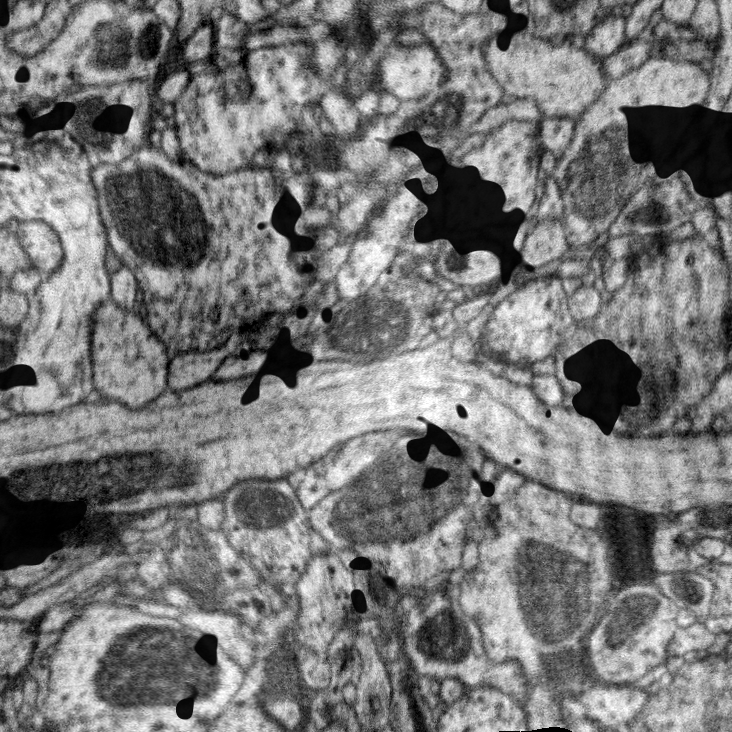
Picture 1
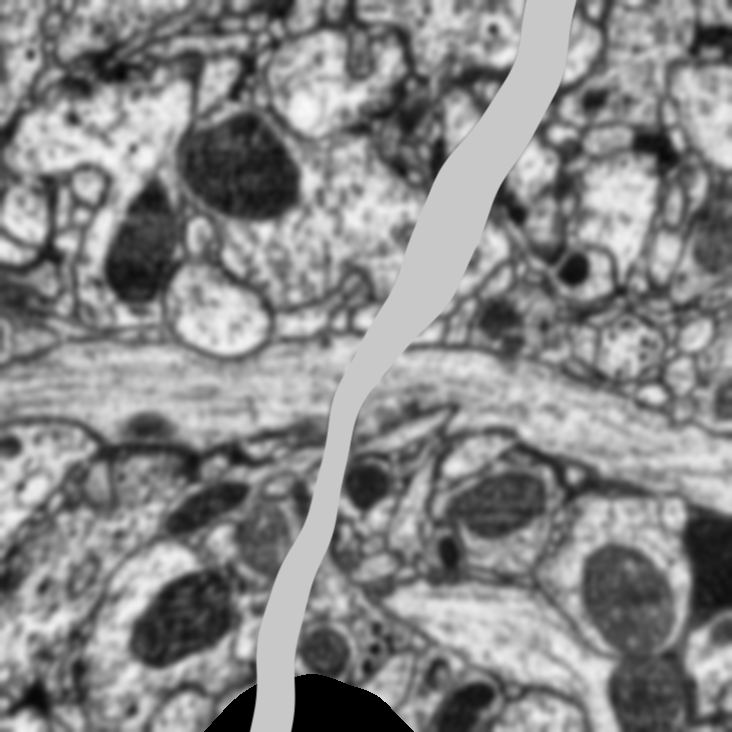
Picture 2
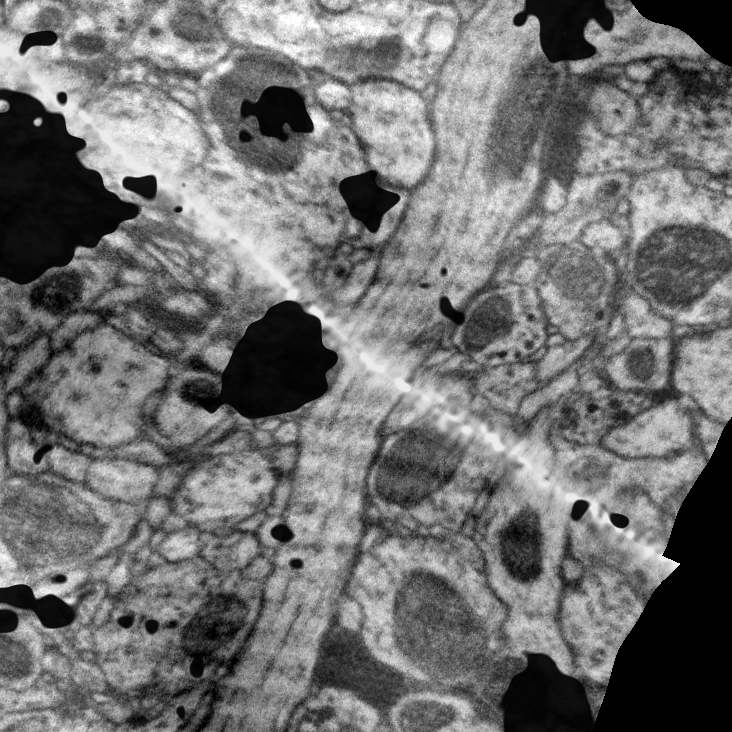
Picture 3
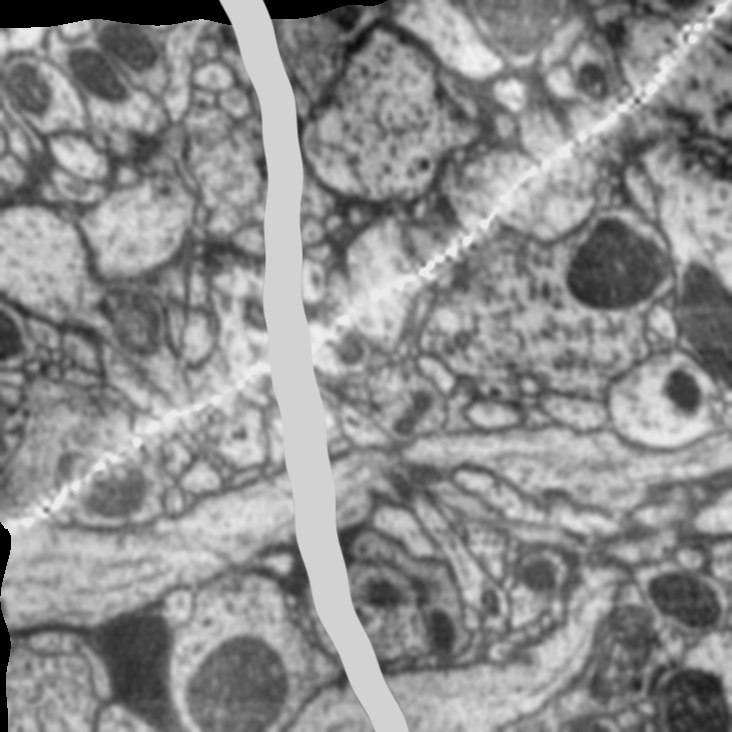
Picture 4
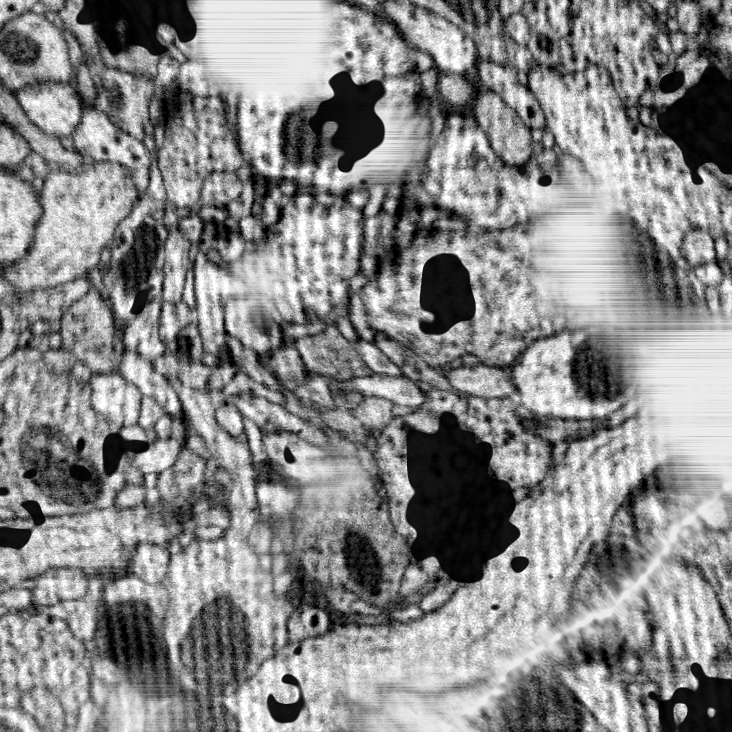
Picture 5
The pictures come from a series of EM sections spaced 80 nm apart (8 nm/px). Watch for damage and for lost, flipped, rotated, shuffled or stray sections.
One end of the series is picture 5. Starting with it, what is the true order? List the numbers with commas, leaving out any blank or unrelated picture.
5, 4, 2, 3, 1

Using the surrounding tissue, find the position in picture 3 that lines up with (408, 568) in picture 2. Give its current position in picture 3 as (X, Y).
(519, 398)

